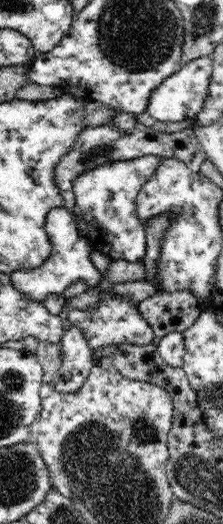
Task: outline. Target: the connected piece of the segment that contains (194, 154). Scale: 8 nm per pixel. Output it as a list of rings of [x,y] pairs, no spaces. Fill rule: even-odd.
[[[111,122],[101,126],[88,126],[75,138],[73,146],[57,162],[57,168],[55,168],[55,183],[57,183],[57,187],[59,187],[59,191],[65,199],[63,207],[73,215],[73,218],[76,218],[77,208],[75,207],[75,193],[73,193],[73,178],[77,178],[79,174],[89,172],[89,170],[103,166],[103,164],[119,160],[133,160],[149,155],[160,158],[175,158],[184,162],[187,168],[196,173],[199,171],[201,164],[207,160],[207,155],[199,148],[193,127],[168,134],[158,132],[153,127],[147,127],[141,123],[137,123],[130,133],[119,129],[117,125],[113,125]]]

